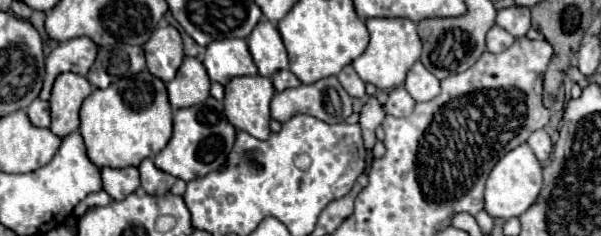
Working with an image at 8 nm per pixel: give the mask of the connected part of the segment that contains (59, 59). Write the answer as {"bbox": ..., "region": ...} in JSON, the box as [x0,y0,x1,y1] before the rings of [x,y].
{"bbox":[39,37,97,100],"region":[[[77,37],[71,41],[59,43],[47,57],[47,75],[39,97],[49,100],[53,81],[61,73],[71,71],[77,75],[87,75],[95,57],[97,57],[97,45],[89,37]]]}

